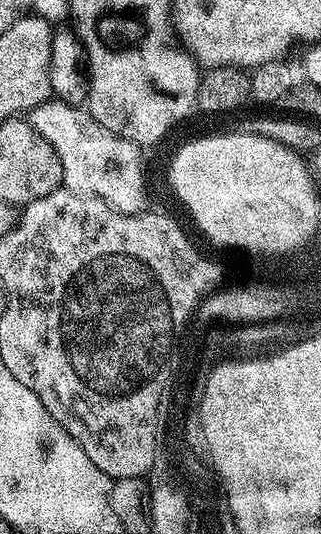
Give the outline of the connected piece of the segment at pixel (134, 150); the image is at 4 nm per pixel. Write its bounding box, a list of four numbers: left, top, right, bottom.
[27,96,147,211]

